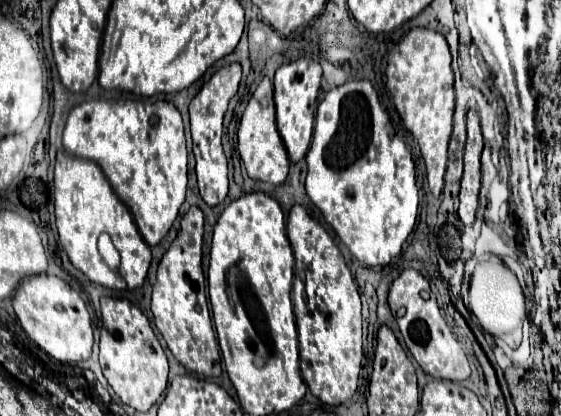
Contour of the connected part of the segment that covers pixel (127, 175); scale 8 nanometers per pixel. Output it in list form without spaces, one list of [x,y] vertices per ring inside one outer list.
[[[90,100],[72,108],[64,128],[62,142],[72,156],[92,160],[102,168],[114,192],[130,208],[142,238],[150,246],[156,246],[170,230],[186,198],[186,138],[184,138],[182,118],[176,106],[172,102],[148,104],[136,100],[118,100],[118,102]]]

